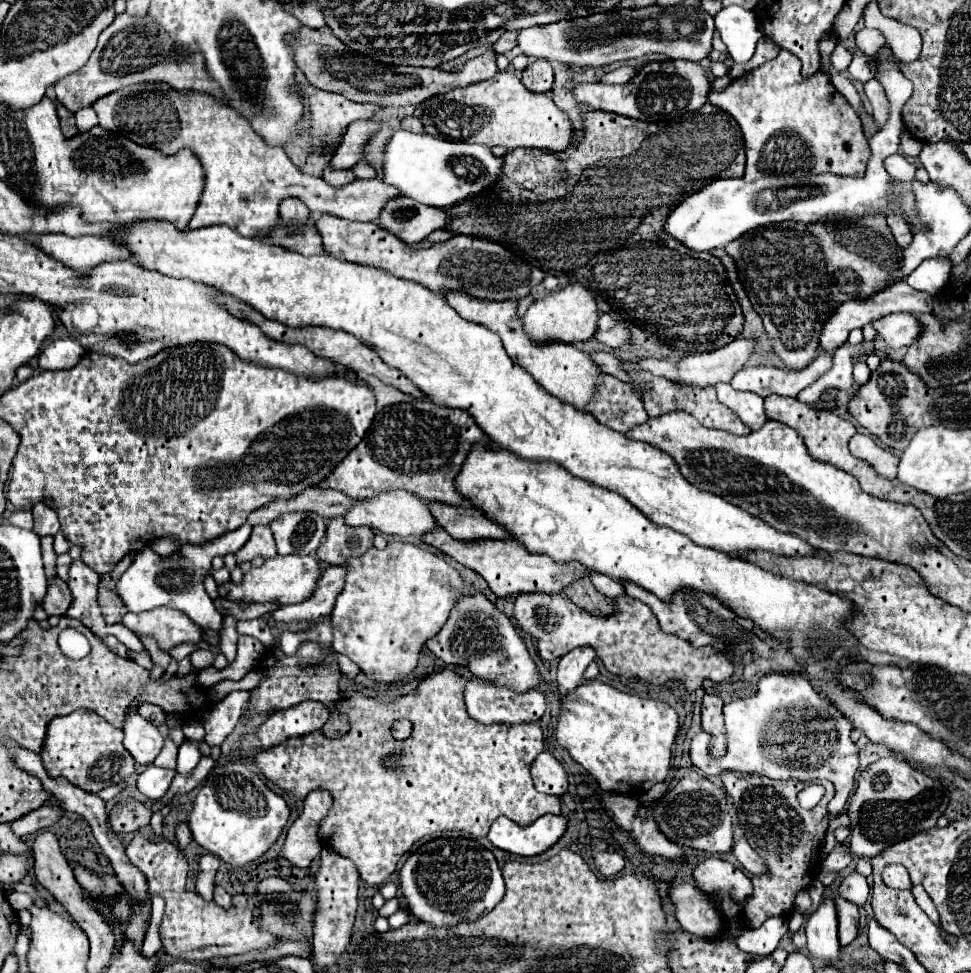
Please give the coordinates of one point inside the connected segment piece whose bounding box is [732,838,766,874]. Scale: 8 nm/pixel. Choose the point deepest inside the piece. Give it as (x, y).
(741, 849)

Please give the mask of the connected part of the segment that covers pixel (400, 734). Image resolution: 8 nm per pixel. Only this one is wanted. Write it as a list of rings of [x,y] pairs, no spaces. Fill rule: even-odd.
[[[398,720],[394,722],[392,732],[394,732],[394,738],[408,738],[412,732],[412,724],[408,720]]]

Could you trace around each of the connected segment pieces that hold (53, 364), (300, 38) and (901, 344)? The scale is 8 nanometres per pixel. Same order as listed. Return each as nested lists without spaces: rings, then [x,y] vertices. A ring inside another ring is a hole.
[[[74,338],[56,340],[42,350],[40,370],[64,370],[76,366],[84,354],[84,348]]]
[[[300,28],[294,42],[294,56],[298,68],[304,72],[314,88],[340,92],[352,102],[366,102],[374,106],[418,106],[426,98],[436,94],[446,94],[452,88],[466,88],[470,84],[488,80],[496,74],[496,52],[488,48],[476,58],[470,58],[462,70],[448,72],[440,68],[414,68],[414,66],[388,66],[380,64],[368,56],[356,54],[346,48],[334,34],[320,32],[312,28]]]
[[[914,314],[884,316],[874,322],[874,328],[892,348],[906,348],[922,334],[922,324]]]

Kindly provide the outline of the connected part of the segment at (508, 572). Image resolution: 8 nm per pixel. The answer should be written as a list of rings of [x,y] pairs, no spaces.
[[[436,528],[432,530],[432,534],[424,534],[422,538],[426,544],[436,546],[438,550],[442,550],[444,554],[452,556],[454,560],[458,560],[460,564],[476,570],[490,586],[490,590],[496,596],[516,596],[516,594],[564,594],[566,586],[590,576],[590,572],[580,566],[578,562],[570,562],[570,564],[558,564],[552,558],[548,558],[546,554],[532,554],[526,550],[524,544],[516,542],[516,540],[456,540],[452,538],[446,530]]]

